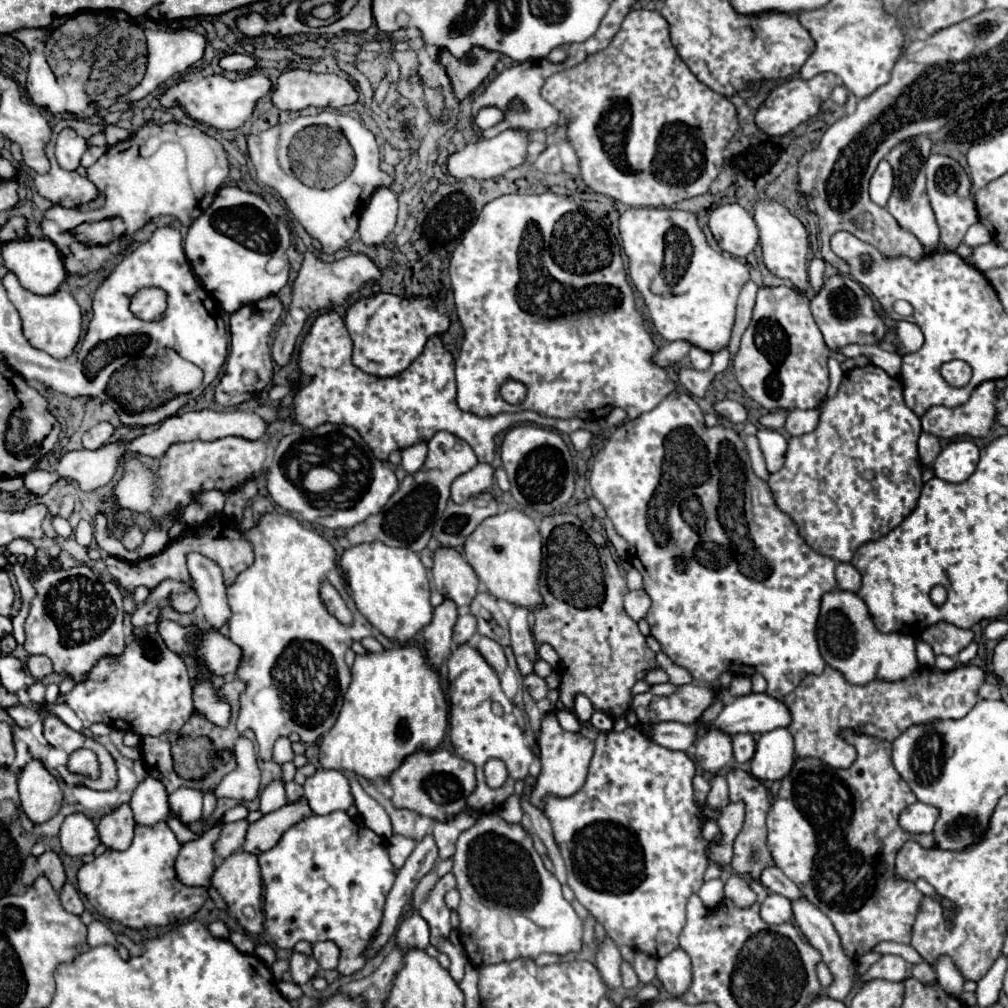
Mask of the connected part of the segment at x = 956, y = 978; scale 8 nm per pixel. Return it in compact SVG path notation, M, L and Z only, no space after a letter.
M938 956L934 962L934 970L938 974L938 984L952 996L960 996L962 994L962 986L964 986L964 976L962 972L956 968L956 964L952 962L950 956Z

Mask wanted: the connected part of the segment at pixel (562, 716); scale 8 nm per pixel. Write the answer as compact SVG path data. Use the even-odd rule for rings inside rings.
M558 710L558 712L556 712L556 718L558 718L560 726L562 726L564 730L568 730L568 732L580 732L580 728L582 728L580 720L578 720L572 712L568 712L568 710Z

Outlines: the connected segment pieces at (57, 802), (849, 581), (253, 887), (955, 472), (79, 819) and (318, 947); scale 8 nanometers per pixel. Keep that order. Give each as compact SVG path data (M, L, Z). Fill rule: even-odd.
M32 760L18 776L20 806L32 824L44 824L62 808L62 790L40 760Z
M838 564L836 566L836 580L838 580L838 588L840 590L848 590L848 592L858 592L860 590L860 572L852 566L852 564Z
M236 852L232 856L228 856L212 874L212 886L218 890L218 894L224 898L224 902L228 904L228 910L232 910L240 922L240 926L248 932L248 934L260 934L262 932L262 878L260 868L258 868L258 860L254 854L248 852ZM244 906L252 906L256 910L254 920L246 920L242 914Z
M956 440L950 442L936 458L932 464L934 476L944 480L944 482L964 482L972 472L976 470L978 464L978 446L972 440Z
M84 814L66 816L60 828L60 846L64 854L80 858L84 854L92 854L98 844L98 830L90 818L86 818Z
M318 942L318 944L314 944L314 954L312 956L320 964L320 968L334 970L338 966L340 950L338 950L338 946L334 942Z

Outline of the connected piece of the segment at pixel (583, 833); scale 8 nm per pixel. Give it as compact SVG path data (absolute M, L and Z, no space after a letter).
M626 728L624 732L614 732L614 730L600 732L598 738L594 740L594 744L596 744L596 750L594 750L594 758L592 758L592 766L590 766L586 784L570 798L548 796L544 814L552 822L554 838L560 846L562 858L564 858L566 868L568 868L568 886L576 894L576 900L600 924L604 924L608 936L614 940L616 946L630 946L632 950L644 952L652 958L664 958L664 956L668 956L668 952L678 948L678 936L686 924L686 902L688 902L690 894L696 894L700 890L700 886L704 884L704 872L710 864L710 860L708 860L708 846L710 844L702 838L702 830L700 830L706 822L706 816L704 816L702 808L696 804L694 788L692 788L692 778L696 774L696 768L694 768L694 762L684 752L674 752L674 750L668 750L668 748L656 744L652 738L644 736L638 728Z

